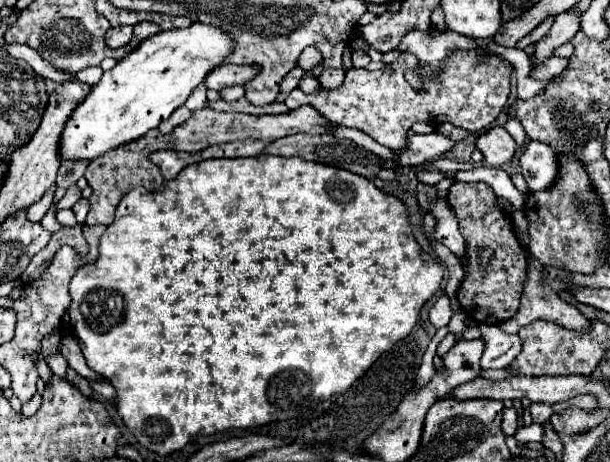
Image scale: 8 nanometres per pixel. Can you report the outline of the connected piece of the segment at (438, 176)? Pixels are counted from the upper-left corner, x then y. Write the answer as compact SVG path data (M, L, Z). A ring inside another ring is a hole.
M416 168L415 170L417 179L428 185L435 185L442 179L448 177L445 173L442 173L440 171L428 171L428 173L430 174L426 174L425 170L421 170L418 168Z

